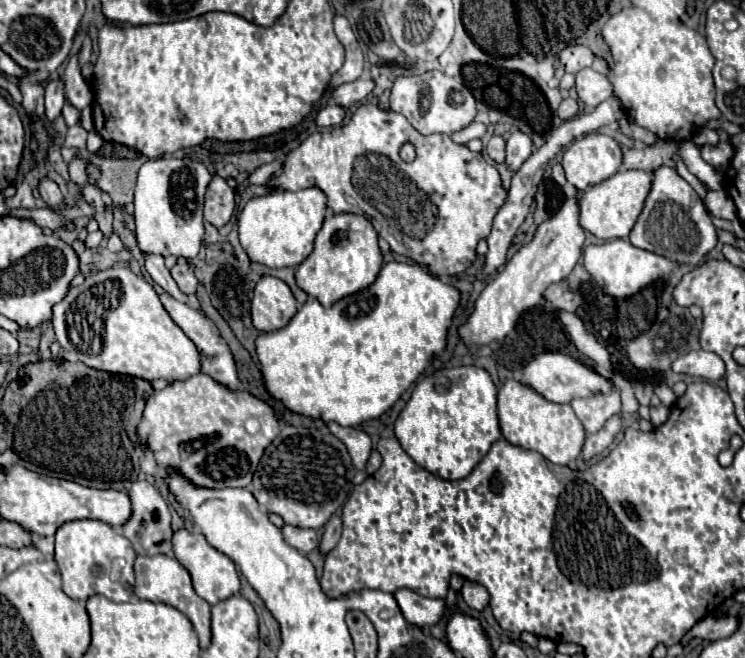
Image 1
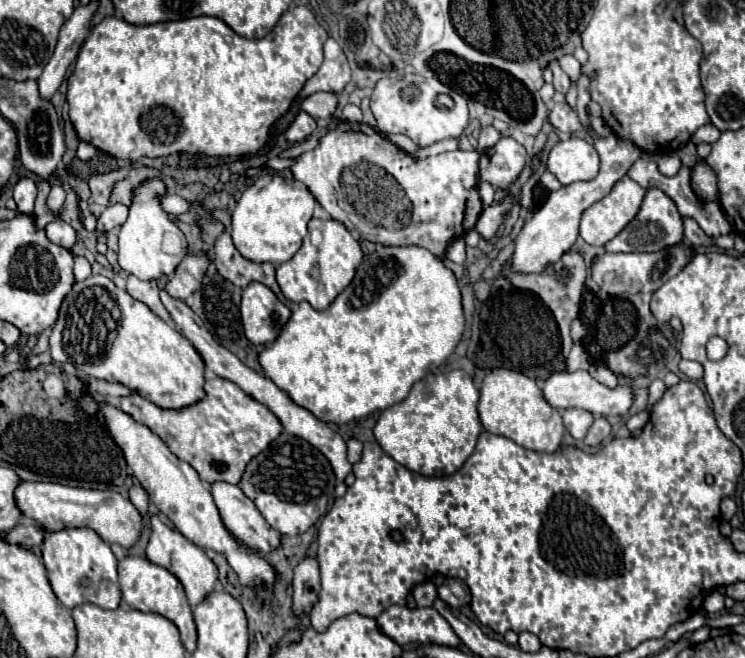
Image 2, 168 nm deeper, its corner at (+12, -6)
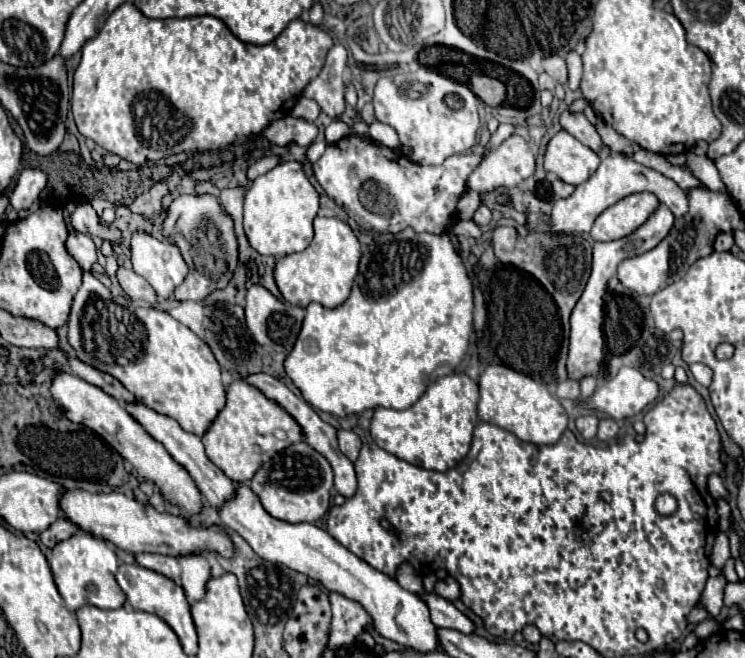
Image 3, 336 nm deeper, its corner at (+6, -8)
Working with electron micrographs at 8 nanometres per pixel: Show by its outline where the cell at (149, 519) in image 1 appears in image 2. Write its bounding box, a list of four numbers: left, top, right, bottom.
[130,486,148,516]

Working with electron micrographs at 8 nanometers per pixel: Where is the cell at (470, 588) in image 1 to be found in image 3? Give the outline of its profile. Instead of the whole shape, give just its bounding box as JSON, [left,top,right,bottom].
[434,576,460,602]

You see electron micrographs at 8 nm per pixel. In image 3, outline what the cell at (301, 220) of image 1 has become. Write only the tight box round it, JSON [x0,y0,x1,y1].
[244,162,318,256]

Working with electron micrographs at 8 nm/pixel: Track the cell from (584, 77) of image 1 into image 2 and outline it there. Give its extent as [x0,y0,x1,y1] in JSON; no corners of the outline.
[548,60,570,94]

